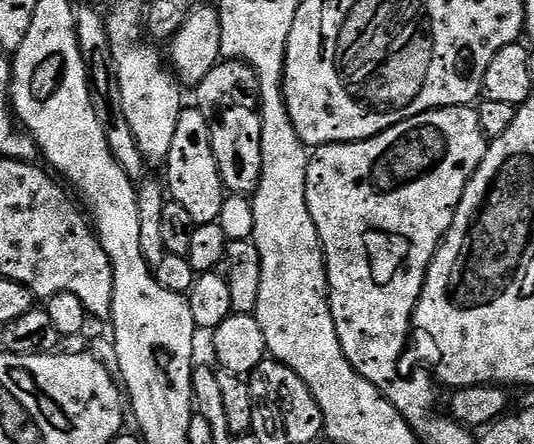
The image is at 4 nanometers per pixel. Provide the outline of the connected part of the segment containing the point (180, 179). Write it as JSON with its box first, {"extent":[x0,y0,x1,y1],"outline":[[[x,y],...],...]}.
{"extent":[166,106,226,225],"outline":[[[189,106],[181,111],[178,126],[174,129],[174,142],[170,142],[166,167],[168,167],[167,195],[176,200],[178,206],[183,206],[197,225],[217,223],[226,199],[226,189],[220,177],[218,162],[214,158],[210,126],[199,108]]]}

